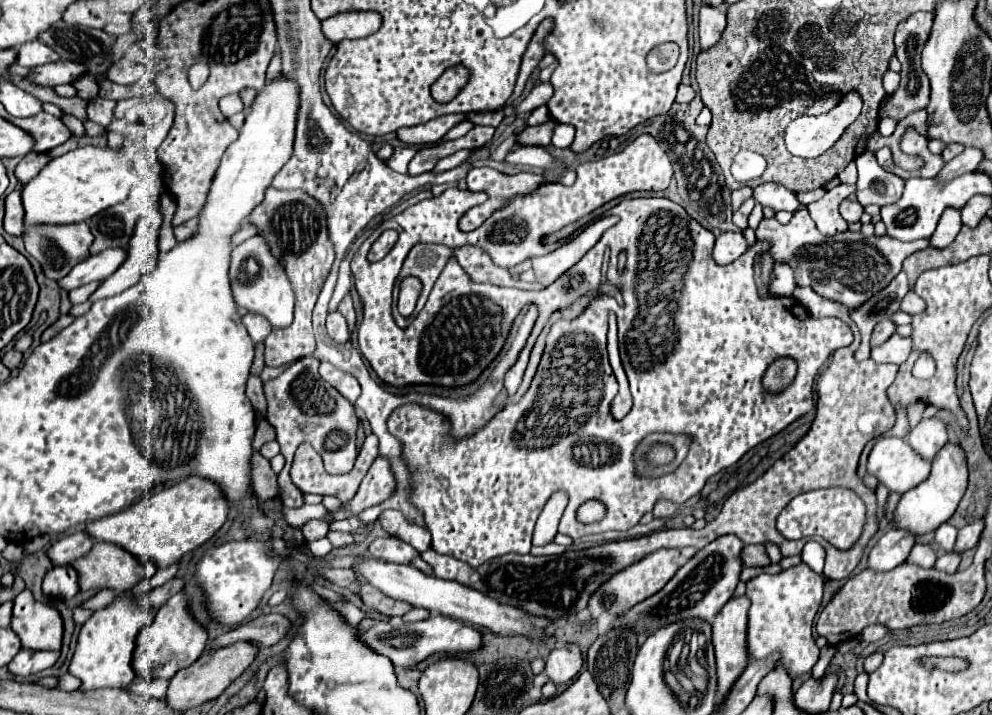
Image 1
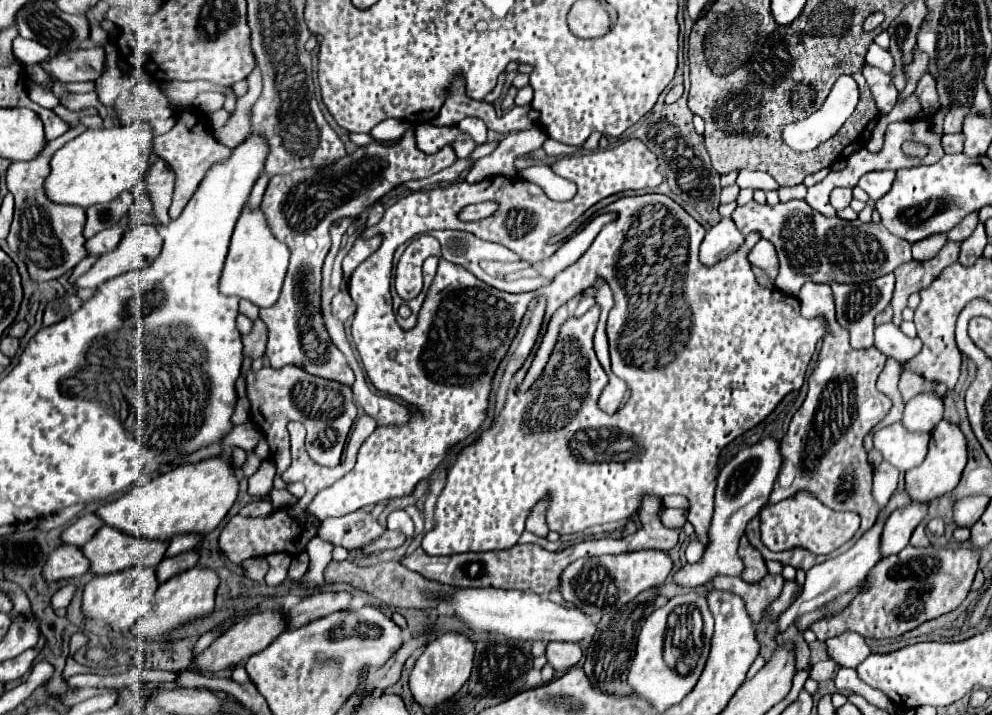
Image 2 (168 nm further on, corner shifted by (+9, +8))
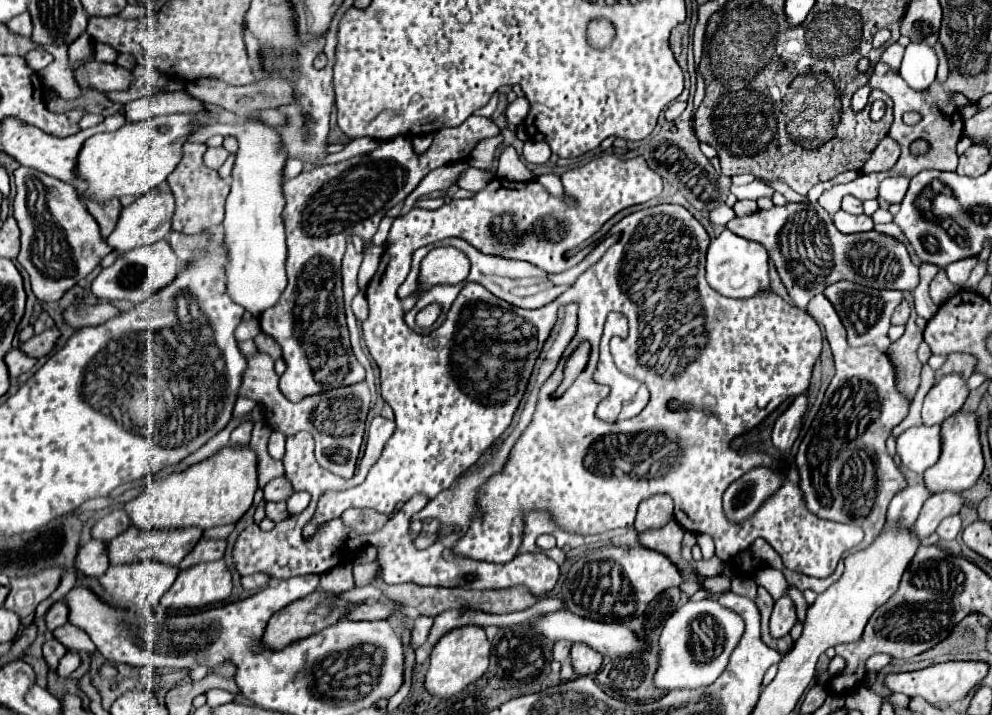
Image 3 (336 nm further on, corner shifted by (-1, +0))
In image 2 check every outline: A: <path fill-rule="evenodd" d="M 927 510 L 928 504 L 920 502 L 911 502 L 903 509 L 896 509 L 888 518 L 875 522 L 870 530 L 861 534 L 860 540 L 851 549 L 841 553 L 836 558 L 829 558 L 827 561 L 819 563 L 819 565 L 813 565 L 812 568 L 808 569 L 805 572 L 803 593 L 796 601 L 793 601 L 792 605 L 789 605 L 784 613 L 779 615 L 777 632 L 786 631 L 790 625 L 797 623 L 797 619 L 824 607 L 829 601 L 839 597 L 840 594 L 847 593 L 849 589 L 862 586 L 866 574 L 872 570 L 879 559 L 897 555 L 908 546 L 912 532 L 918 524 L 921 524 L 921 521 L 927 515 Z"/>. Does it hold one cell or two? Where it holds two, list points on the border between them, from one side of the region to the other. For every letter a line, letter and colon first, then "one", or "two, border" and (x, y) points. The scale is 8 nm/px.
A: two, border (884, 519), (878, 543), (879, 555), (881, 557)

